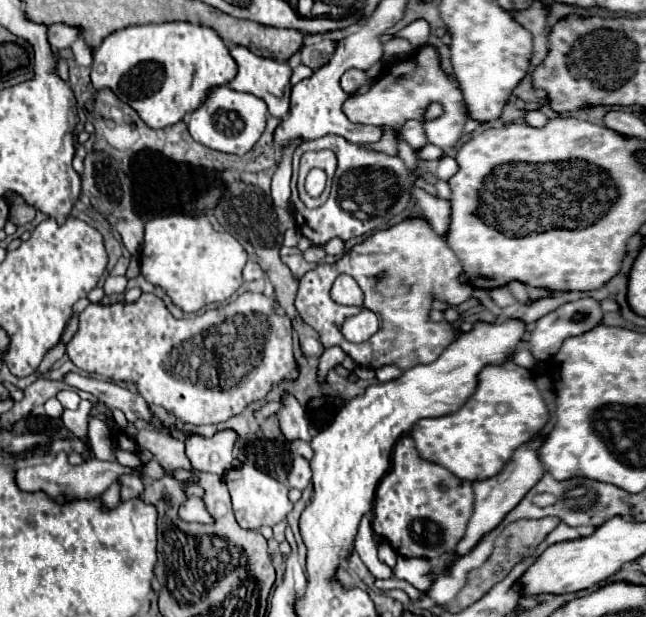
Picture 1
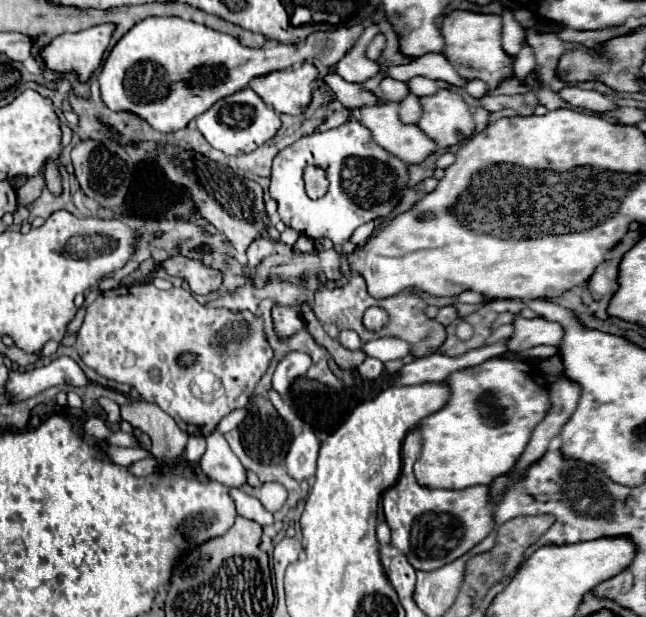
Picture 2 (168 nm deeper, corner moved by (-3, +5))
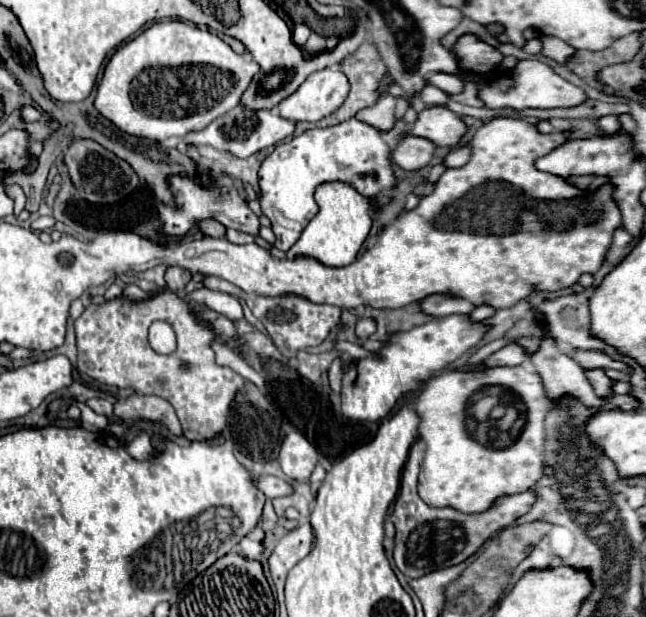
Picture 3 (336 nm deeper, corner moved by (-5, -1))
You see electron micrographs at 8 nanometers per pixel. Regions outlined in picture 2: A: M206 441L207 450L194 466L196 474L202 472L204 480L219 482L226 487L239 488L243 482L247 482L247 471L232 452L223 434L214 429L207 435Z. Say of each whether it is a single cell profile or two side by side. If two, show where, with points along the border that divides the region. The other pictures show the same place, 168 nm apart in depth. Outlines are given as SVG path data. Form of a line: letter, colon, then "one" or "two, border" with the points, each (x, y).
A: one

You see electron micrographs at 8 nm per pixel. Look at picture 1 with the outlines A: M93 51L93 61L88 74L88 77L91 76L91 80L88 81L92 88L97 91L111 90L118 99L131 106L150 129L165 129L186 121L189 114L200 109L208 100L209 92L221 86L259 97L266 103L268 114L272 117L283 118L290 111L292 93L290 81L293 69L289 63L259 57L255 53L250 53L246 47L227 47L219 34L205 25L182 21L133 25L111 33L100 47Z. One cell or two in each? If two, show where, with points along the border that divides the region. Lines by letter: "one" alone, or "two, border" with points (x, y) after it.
A: two, border (231, 47), (229, 51), (236, 63), (237, 71), (228, 85)

